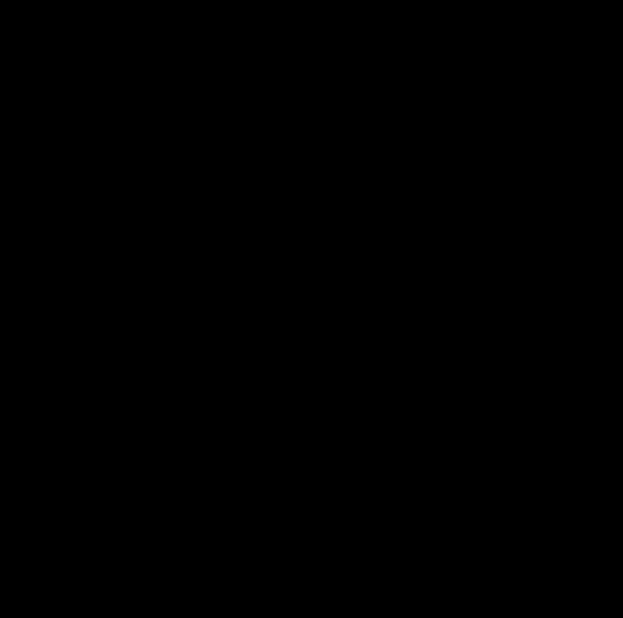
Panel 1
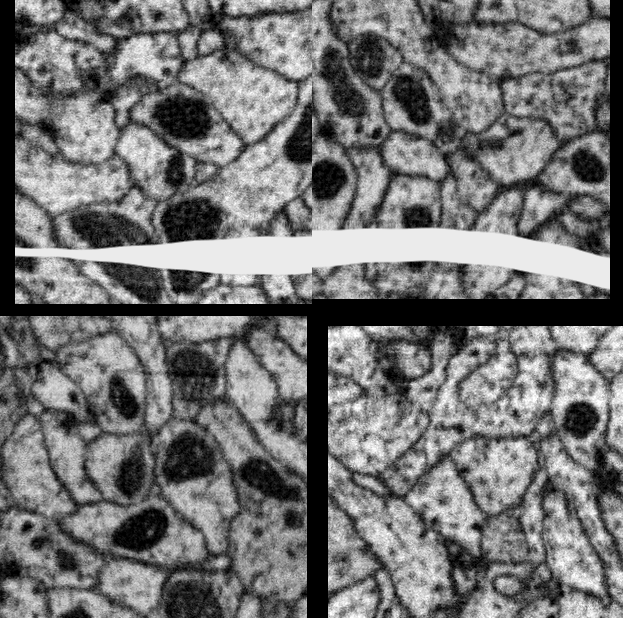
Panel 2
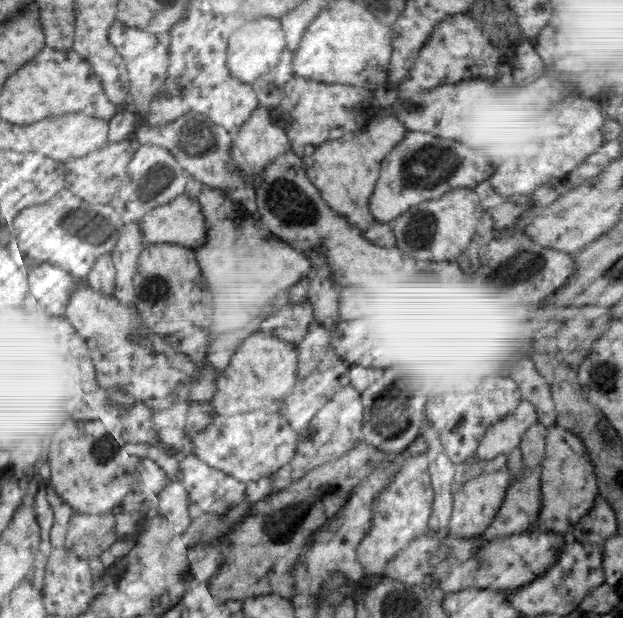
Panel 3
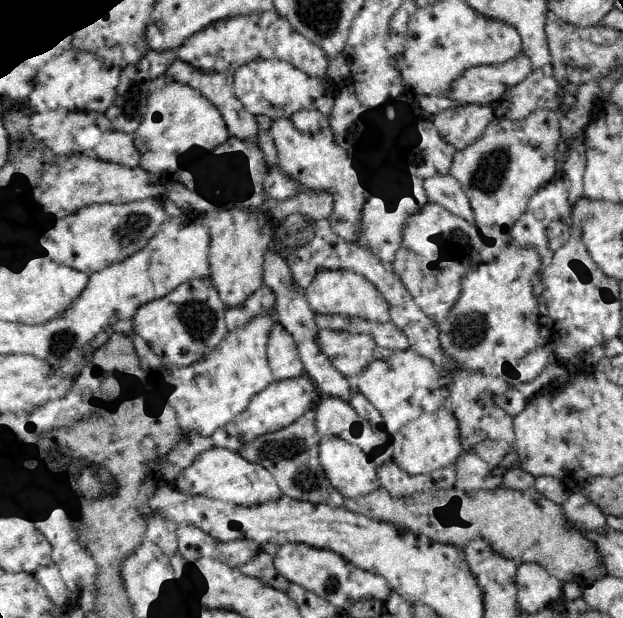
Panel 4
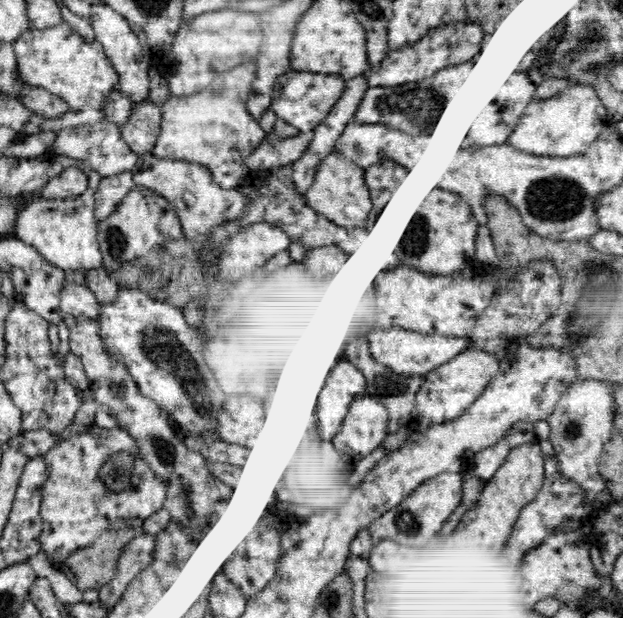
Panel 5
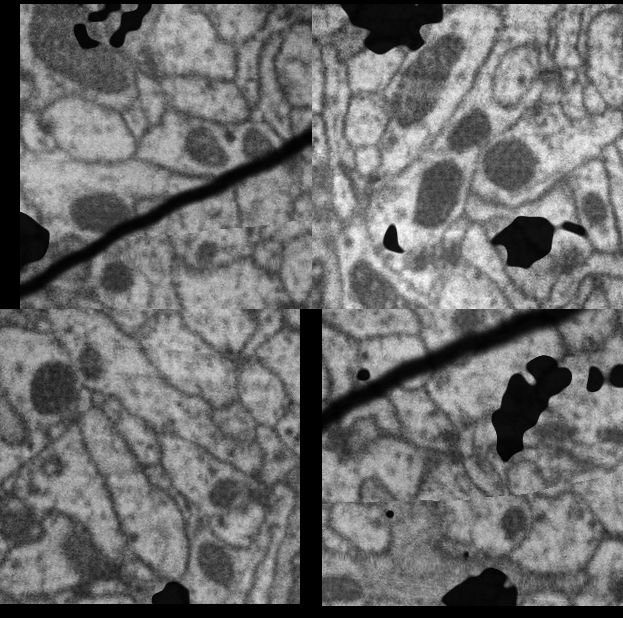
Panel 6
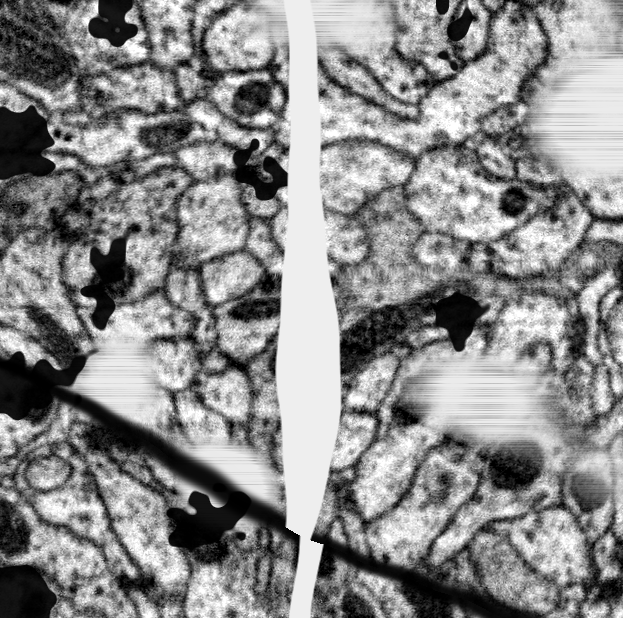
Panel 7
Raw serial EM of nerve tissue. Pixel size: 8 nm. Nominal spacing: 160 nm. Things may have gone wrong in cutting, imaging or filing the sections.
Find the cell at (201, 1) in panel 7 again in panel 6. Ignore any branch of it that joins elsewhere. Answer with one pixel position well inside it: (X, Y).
(276, 109)

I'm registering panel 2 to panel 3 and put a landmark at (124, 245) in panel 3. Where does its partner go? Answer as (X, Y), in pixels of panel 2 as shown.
(450, 172)

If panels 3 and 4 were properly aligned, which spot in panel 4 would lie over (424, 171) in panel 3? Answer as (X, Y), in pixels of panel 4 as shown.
(161, 267)

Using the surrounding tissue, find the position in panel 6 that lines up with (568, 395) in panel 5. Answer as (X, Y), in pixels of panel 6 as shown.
(59, 353)

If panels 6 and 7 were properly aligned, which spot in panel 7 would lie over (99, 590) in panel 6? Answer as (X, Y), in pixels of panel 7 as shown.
(103, 586)

